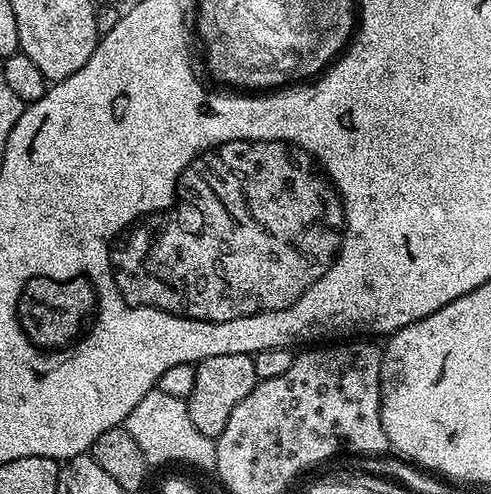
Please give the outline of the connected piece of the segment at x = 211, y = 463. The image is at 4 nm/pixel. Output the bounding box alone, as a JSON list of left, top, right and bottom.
[126,389,216,473]

